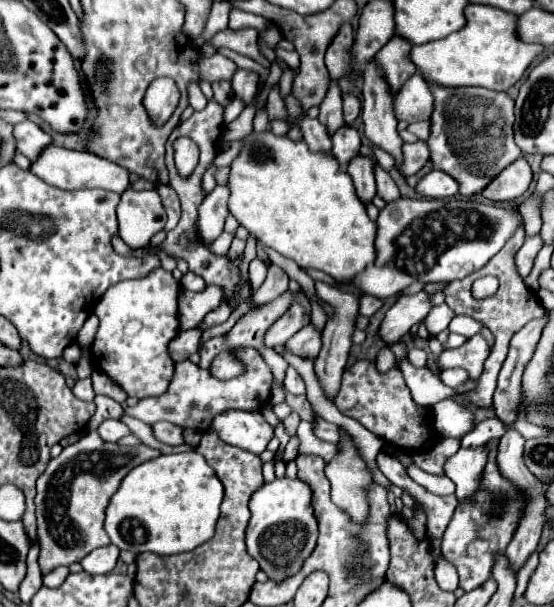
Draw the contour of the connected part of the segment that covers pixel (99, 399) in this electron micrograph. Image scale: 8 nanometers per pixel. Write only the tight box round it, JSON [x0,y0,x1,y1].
[89,394,123,430]

